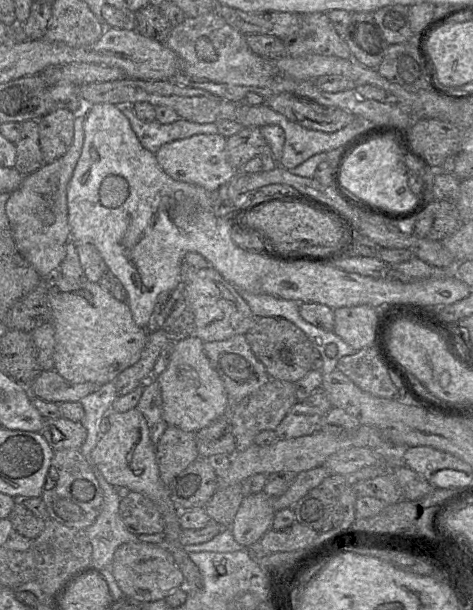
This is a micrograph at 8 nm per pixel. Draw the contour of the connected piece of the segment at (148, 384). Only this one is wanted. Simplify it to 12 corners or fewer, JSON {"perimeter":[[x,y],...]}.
{"perimeter":[[156,378],[143,384],[136,408],[156,445],[168,426]]}

